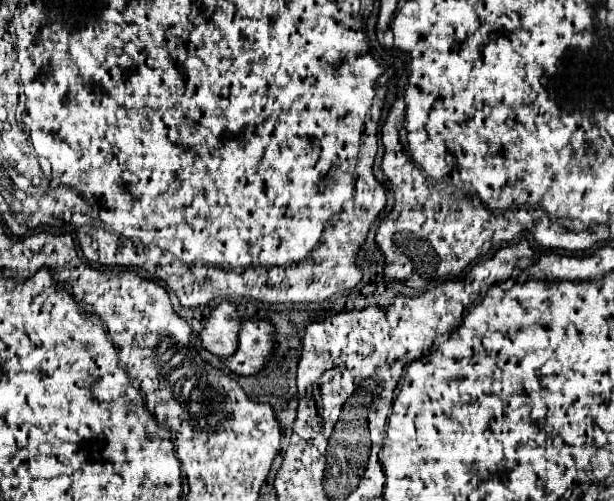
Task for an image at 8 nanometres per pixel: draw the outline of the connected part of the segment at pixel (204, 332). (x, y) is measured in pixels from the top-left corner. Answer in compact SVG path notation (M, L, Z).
M223 300L211 310L211 314L205 318L205 326L199 332L199 340L203 348L215 356L233 354L233 350L237 348L239 324L241 324L241 318L237 314L235 304Z

